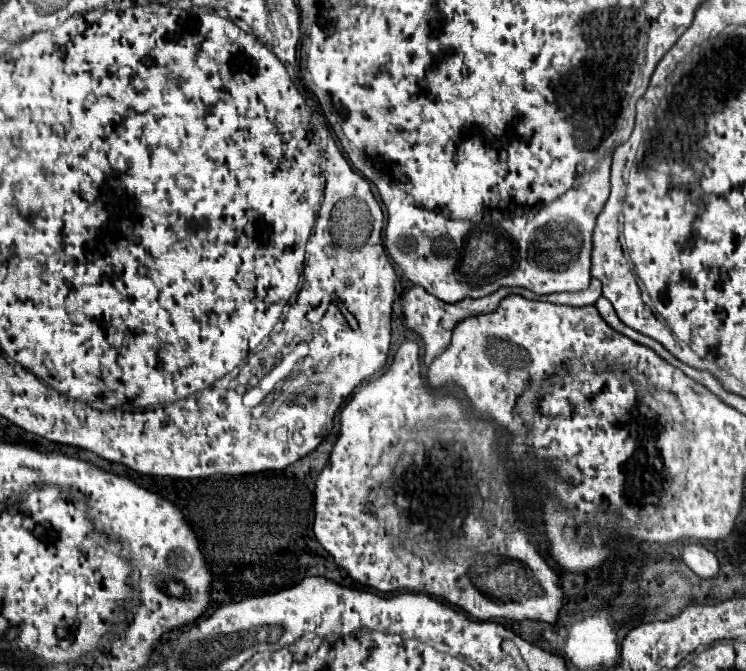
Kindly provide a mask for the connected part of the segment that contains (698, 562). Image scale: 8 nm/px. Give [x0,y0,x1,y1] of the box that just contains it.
[678,542,718,578]

